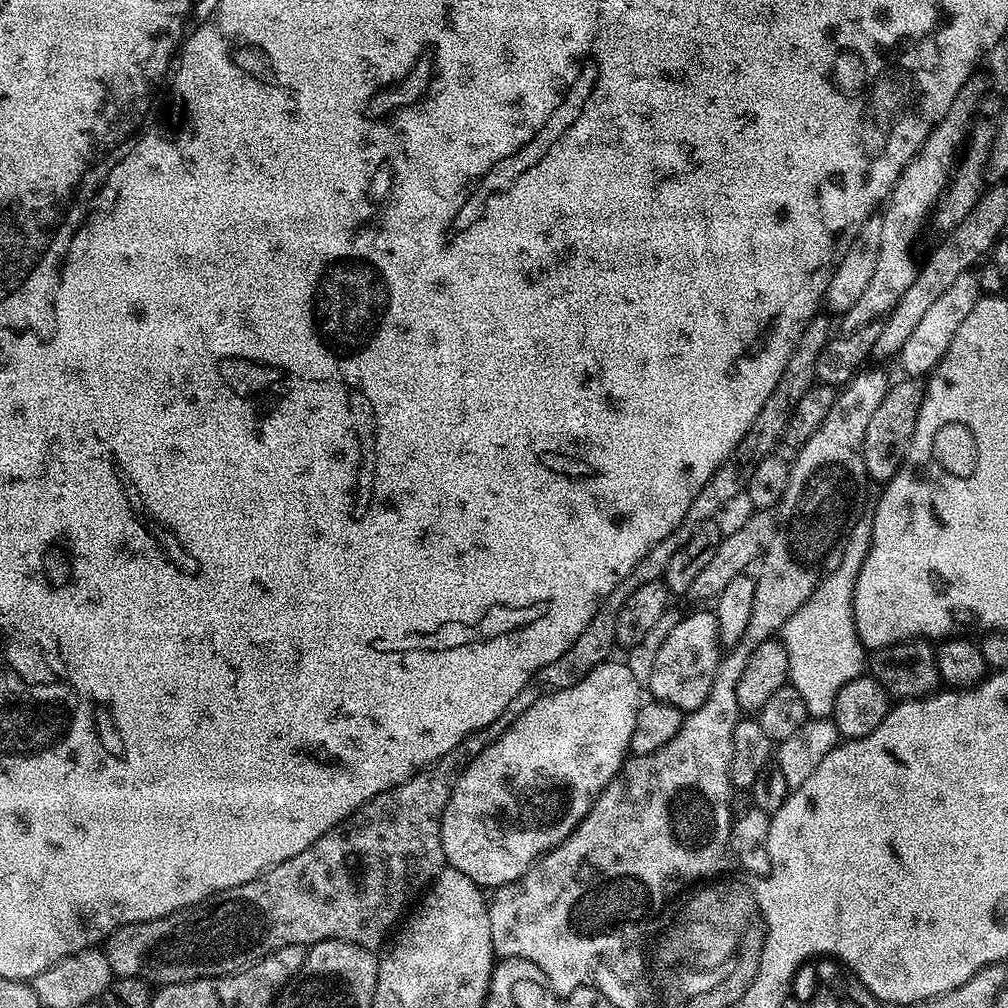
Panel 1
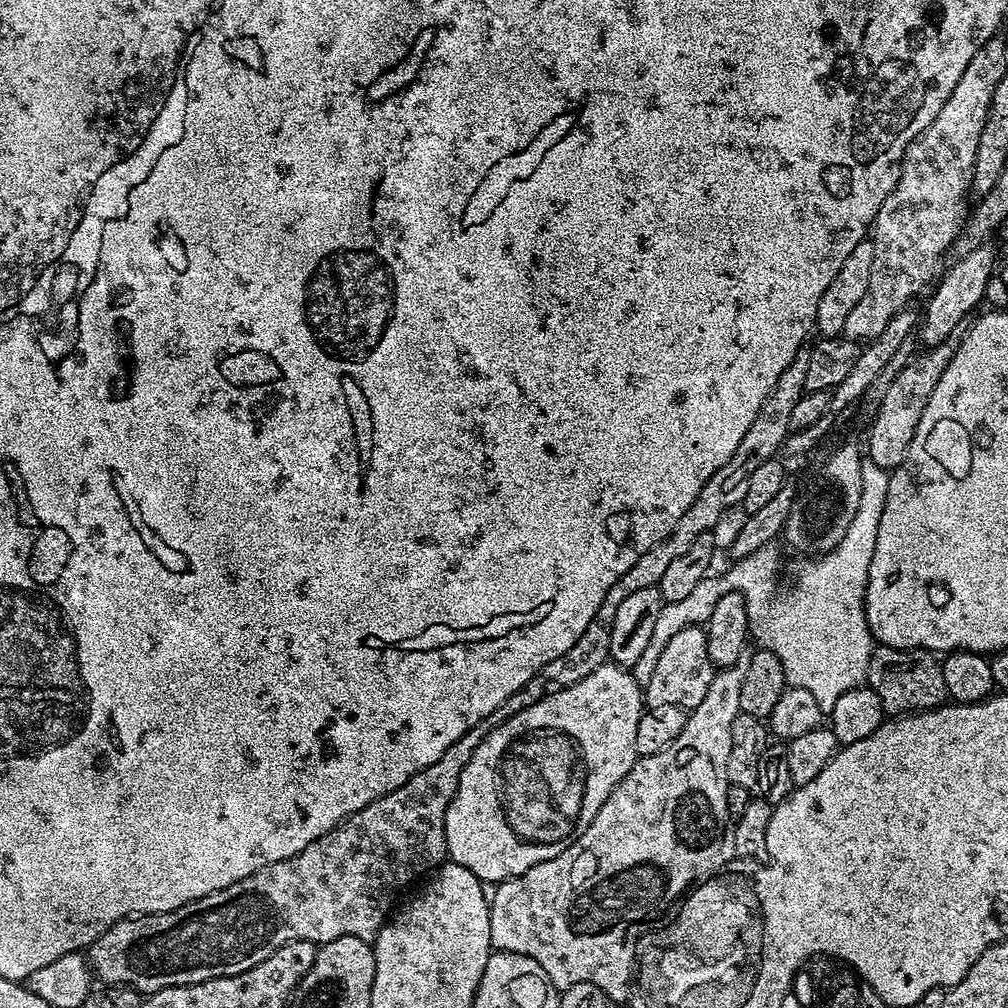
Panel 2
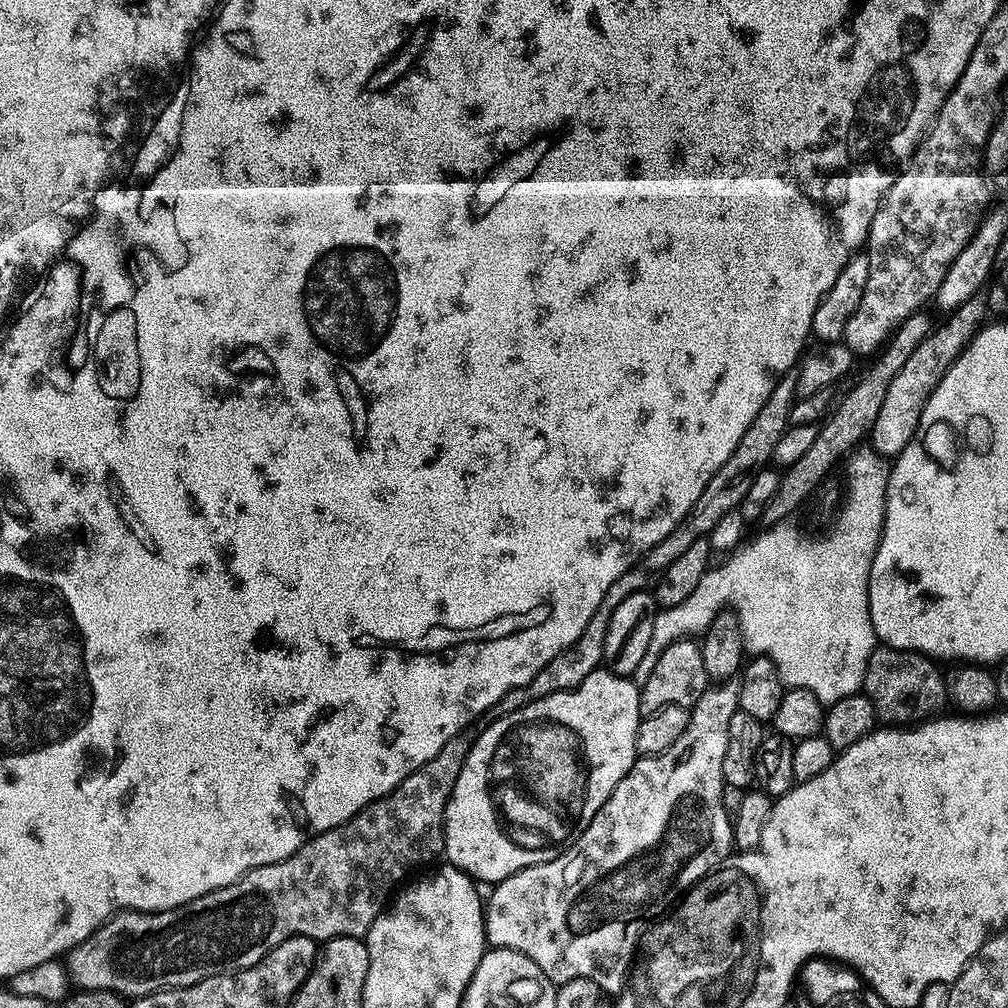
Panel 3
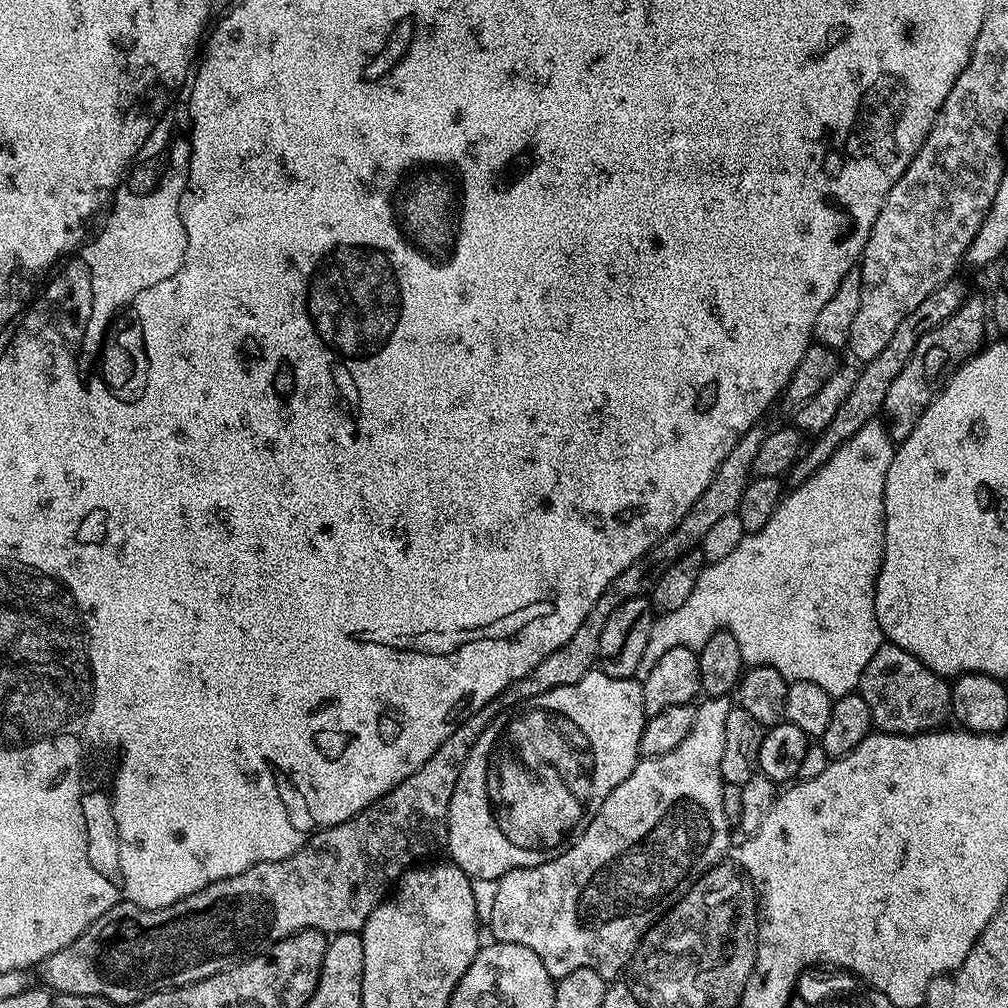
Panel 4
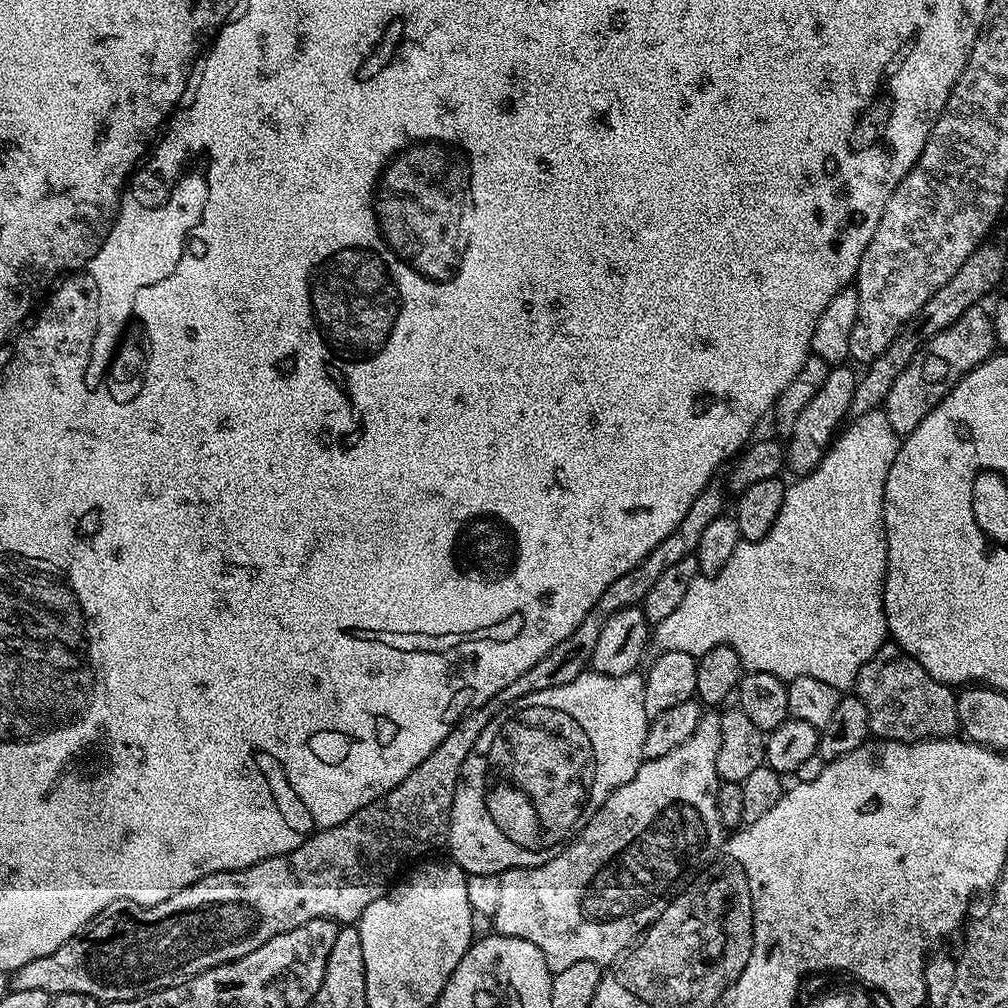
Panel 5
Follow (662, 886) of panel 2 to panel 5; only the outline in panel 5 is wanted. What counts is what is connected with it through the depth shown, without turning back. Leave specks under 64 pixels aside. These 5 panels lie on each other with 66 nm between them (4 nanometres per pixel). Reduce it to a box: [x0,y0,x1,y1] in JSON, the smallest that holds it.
[494,711,722,974]

